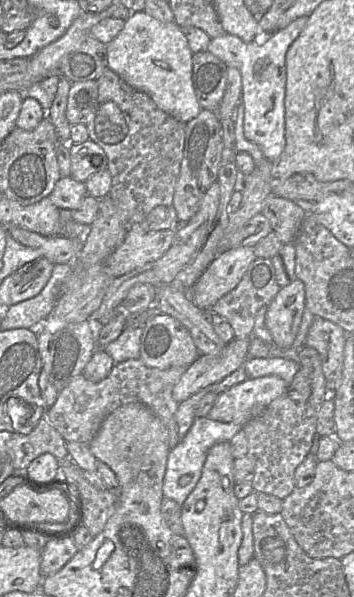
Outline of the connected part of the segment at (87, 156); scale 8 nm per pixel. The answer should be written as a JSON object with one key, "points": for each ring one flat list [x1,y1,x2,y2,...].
{"points":[[88,139,82,143,70,143,70,177,85,182,95,173,108,169,105,151,96,142]]}

